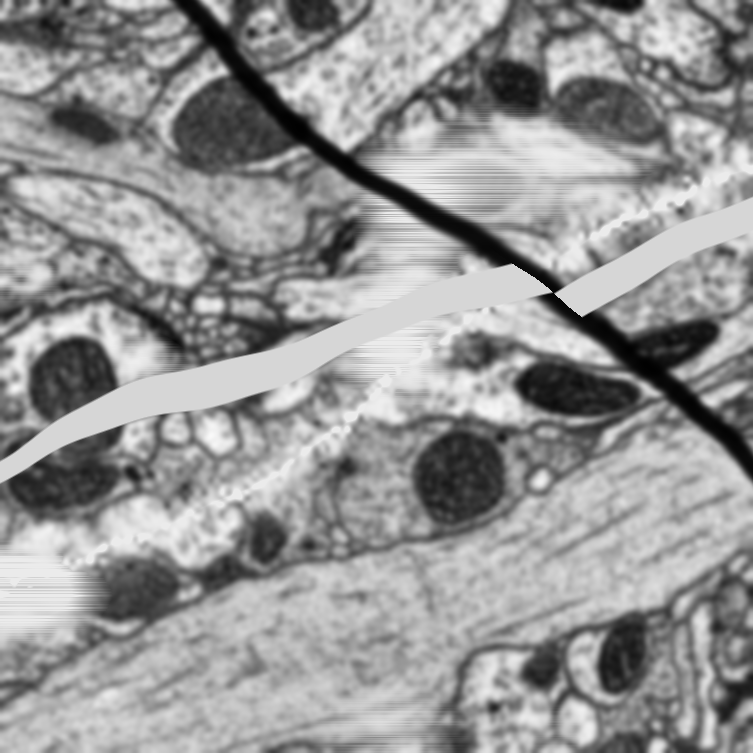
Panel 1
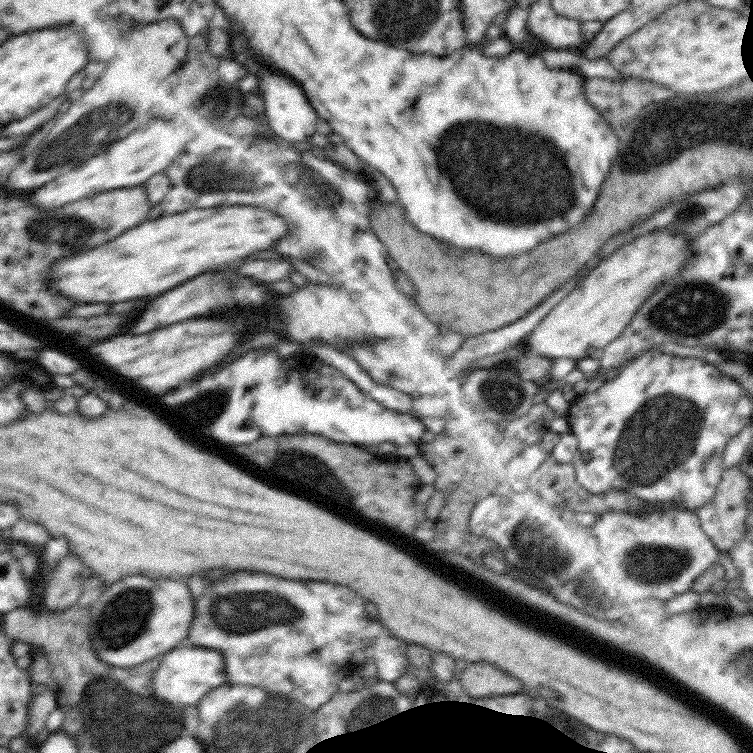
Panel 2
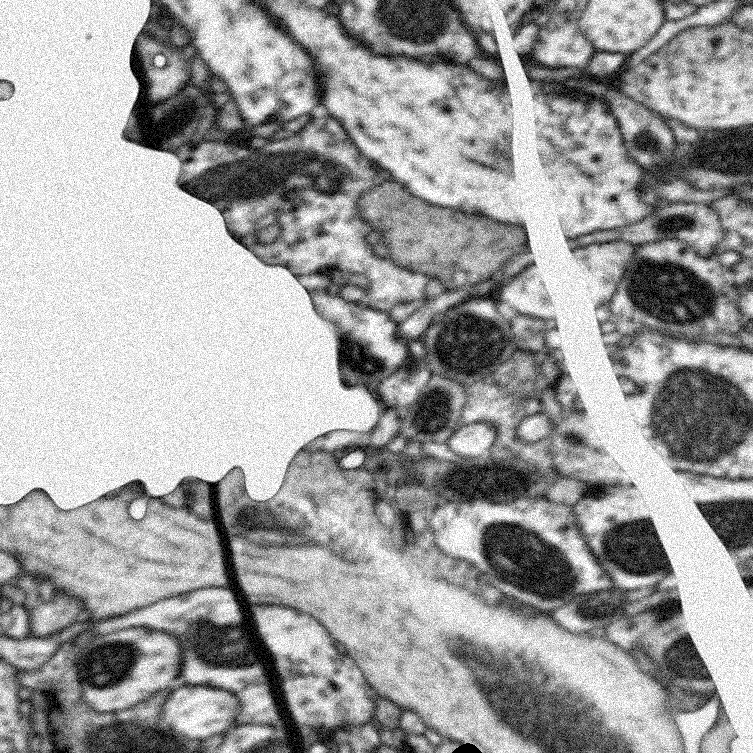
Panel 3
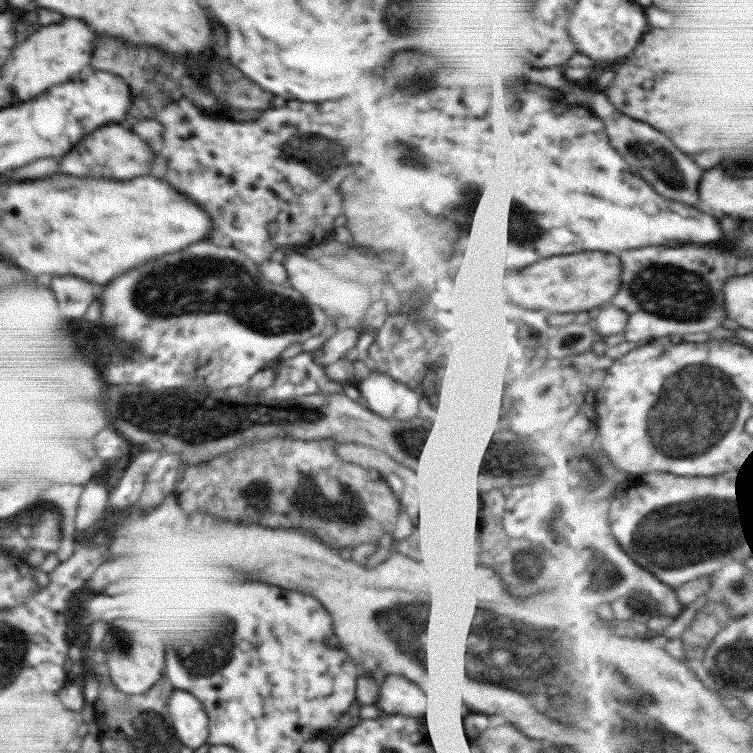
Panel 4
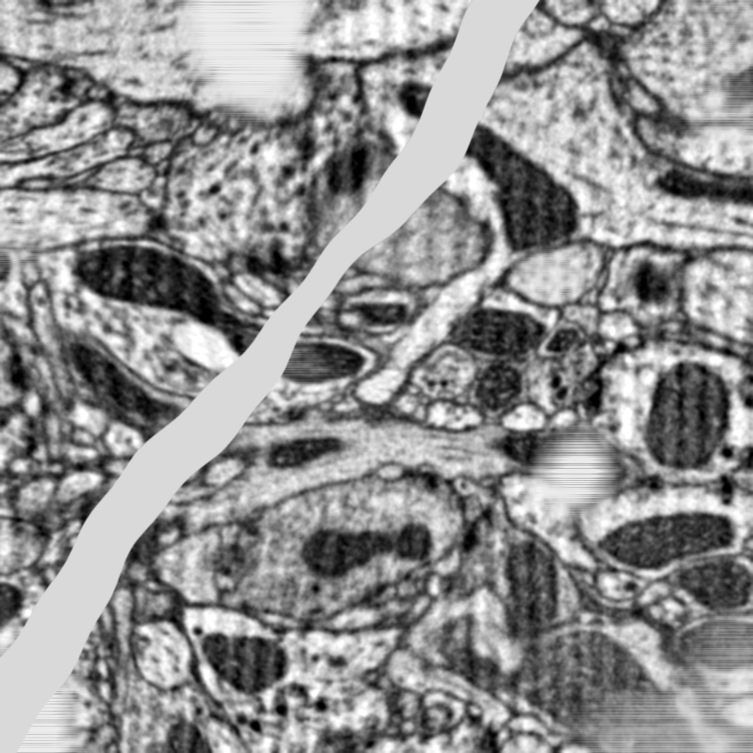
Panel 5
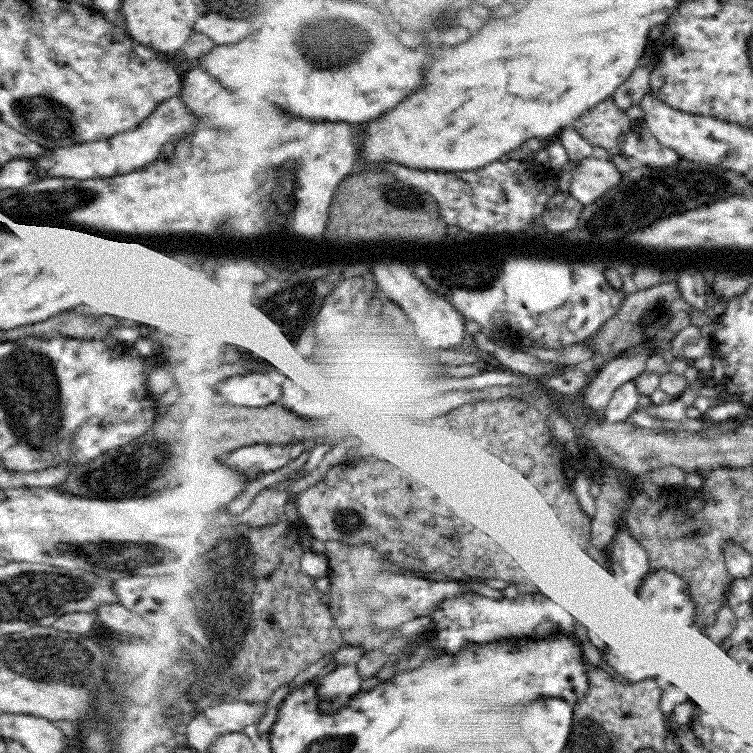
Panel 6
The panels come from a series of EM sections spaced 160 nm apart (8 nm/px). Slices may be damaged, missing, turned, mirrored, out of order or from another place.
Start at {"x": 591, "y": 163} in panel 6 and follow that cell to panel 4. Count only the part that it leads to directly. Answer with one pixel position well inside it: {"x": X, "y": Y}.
{"x": 120, "y": 152}

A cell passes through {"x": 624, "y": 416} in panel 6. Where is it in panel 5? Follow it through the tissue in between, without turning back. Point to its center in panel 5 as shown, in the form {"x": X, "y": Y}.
{"x": 126, "y": 442}

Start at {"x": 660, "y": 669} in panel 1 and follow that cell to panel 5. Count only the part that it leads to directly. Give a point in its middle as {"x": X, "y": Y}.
{"x": 166, "y": 740}

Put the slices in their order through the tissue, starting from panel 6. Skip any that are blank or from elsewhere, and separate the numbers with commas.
6, 5, 4, 3, 2, 1

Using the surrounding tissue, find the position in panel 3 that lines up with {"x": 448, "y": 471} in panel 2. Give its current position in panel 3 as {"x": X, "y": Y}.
{"x": 404, "y": 473}

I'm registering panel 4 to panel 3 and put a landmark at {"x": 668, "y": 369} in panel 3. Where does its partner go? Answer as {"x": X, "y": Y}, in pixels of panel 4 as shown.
{"x": 670, "y": 373}

